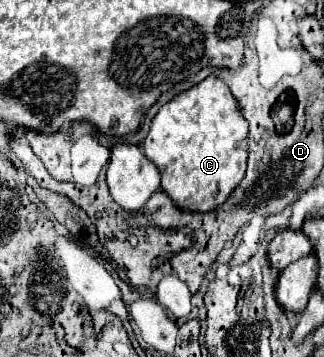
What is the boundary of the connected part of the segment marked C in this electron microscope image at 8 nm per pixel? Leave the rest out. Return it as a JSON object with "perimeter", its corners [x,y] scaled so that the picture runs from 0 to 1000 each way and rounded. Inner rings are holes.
{"perimeter":[[[648,210],[494,300],[438,417],[488,462],[500,529],[543,580],[623,597],[654,591],[722,535],[759,485],[765,339],[741,317],[704,238]]]}

